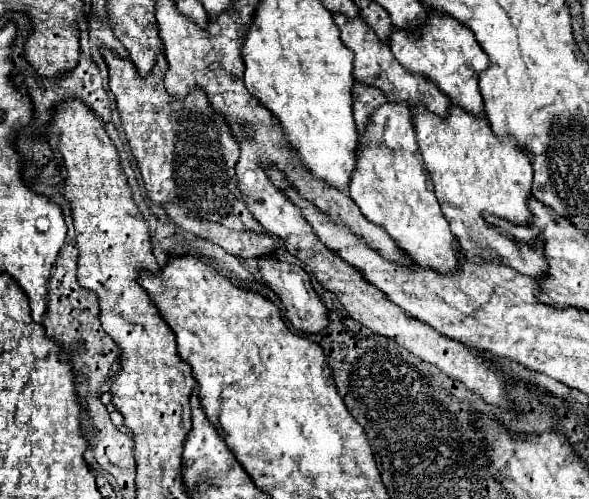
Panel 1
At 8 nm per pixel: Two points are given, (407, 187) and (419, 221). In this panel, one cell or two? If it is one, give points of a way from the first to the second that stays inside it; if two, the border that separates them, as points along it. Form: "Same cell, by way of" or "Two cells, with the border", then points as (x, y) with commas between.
Same cell, by way of (414, 205)

